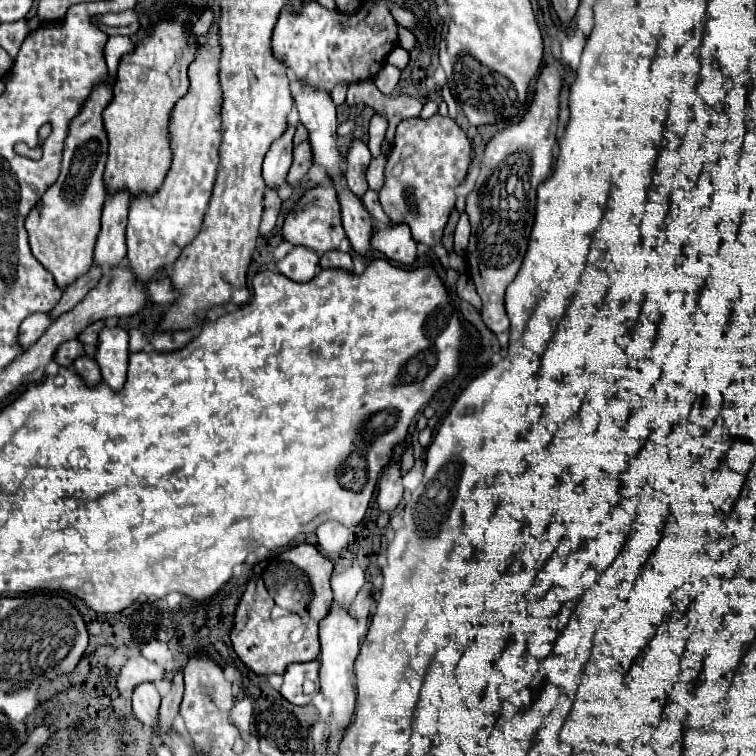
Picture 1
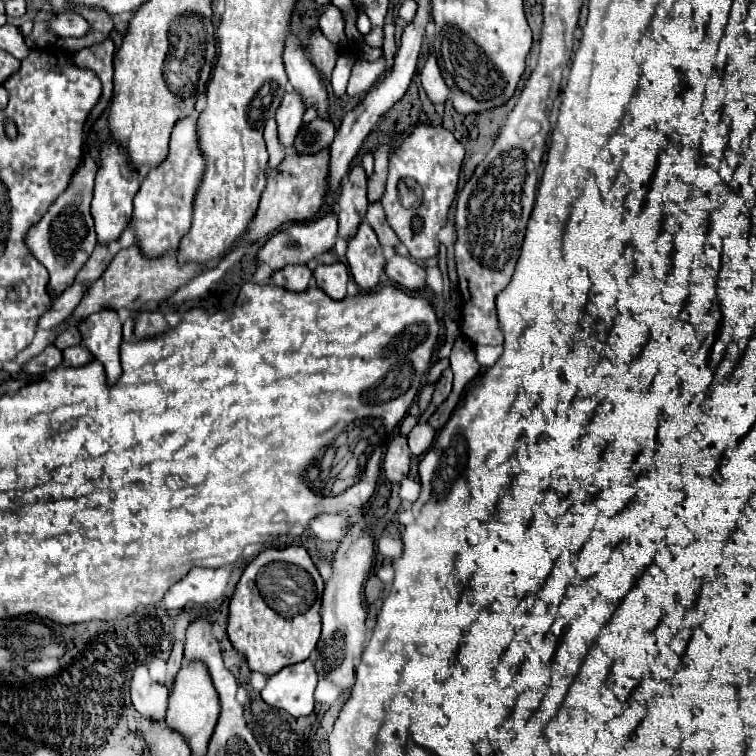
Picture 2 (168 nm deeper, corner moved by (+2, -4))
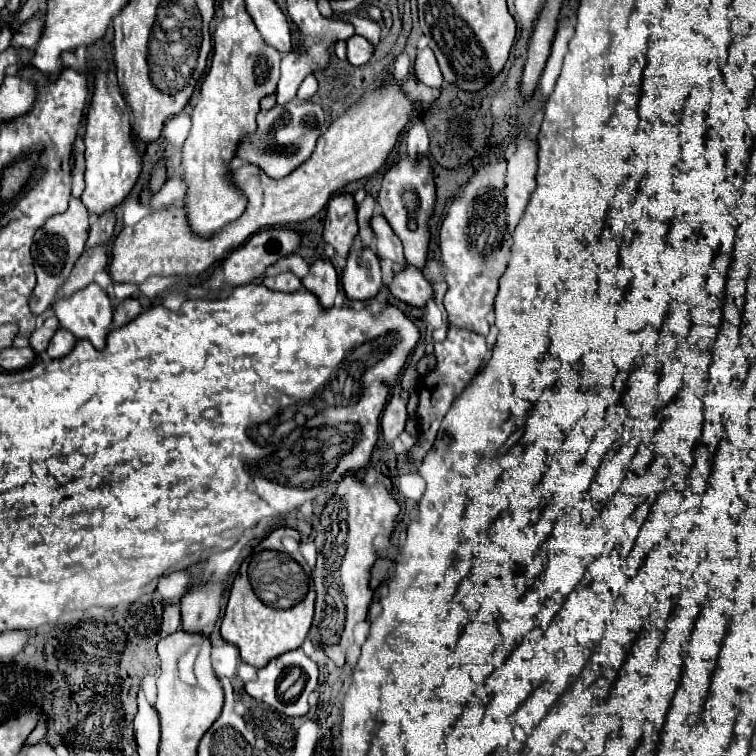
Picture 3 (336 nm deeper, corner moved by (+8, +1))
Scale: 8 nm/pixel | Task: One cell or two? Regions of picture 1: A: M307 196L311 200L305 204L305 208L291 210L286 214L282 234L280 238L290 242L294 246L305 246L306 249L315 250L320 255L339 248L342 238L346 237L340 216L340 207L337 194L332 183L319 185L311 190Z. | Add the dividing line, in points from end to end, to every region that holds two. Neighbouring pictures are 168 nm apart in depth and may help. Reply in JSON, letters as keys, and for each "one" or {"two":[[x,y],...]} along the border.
{"A":"one"}

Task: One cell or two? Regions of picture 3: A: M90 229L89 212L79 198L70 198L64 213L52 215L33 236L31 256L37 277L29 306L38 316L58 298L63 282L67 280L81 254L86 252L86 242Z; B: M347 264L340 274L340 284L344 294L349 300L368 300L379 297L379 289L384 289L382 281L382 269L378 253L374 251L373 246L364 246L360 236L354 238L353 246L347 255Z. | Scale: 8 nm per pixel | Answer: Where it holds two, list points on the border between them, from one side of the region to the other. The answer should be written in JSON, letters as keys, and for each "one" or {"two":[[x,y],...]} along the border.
{"A":"one","B":"one"}

